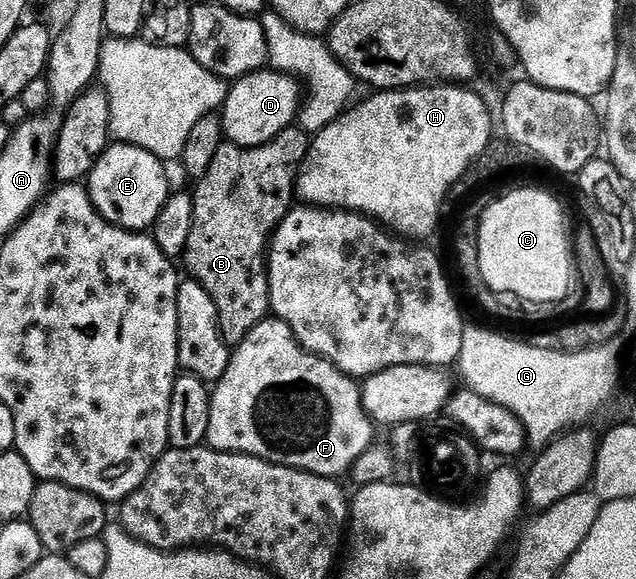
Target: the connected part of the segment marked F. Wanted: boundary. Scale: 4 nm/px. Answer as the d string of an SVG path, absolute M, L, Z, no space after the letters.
M319 356L308 360L308 365L311 365L308 378L316 382L320 388L324 384L324 392L332 402L332 410L312 412L306 424L282 426L282 434L270 454L269 462L287 468L297 468L310 474L340 478L340 475L343 472L345 475L359 456L374 444L374 421L364 411L362 388L353 377L345 376L335 364Z

